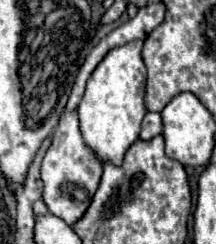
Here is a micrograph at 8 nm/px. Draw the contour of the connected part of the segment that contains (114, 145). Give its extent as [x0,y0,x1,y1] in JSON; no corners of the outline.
[78,41,146,165]

